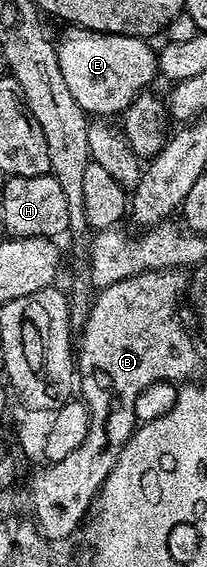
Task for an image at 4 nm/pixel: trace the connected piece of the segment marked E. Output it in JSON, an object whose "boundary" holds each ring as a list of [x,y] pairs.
{"boundary":[[[68,26],[65,27],[65,32],[61,34],[60,40],[55,41],[56,46],[56,58],[58,60],[58,66],[62,72],[62,78],[66,80],[66,90],[70,90],[70,94],[74,94],[74,102],[78,102],[78,106],[82,106],[82,110],[85,114],[93,114],[92,112],[97,112],[96,116],[100,118],[108,118],[106,116],[112,115],[114,112],[116,114],[123,113],[124,109],[136,99],[137,96],[141,95],[145,91],[144,88],[152,79],[157,79],[158,69],[156,67],[156,57],[158,55],[157,49],[151,48],[149,41],[142,36],[123,36],[122,34],[114,34],[113,32],[95,32],[89,28],[81,28],[79,26]]]}

